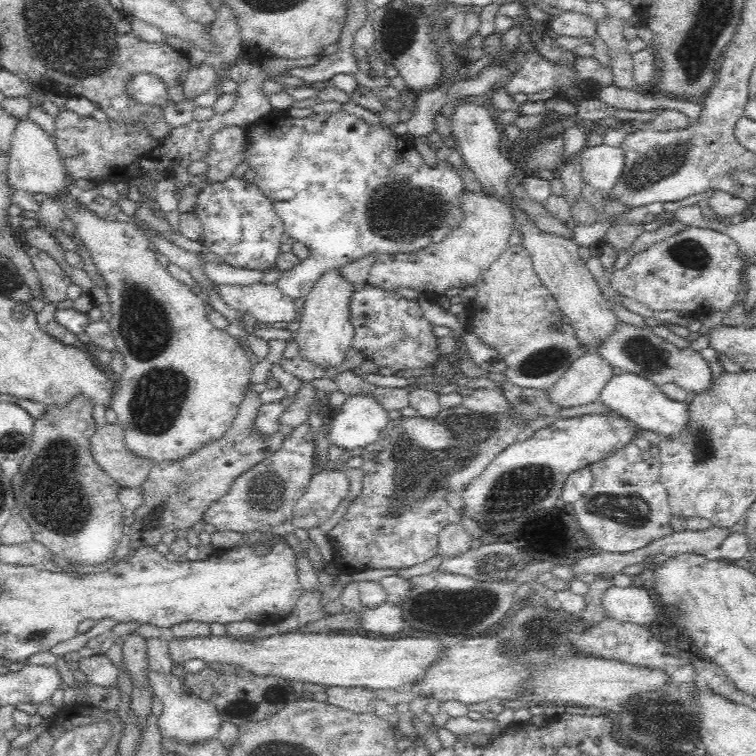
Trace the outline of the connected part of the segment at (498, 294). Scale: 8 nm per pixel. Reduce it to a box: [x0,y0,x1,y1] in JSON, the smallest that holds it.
[470,245,589,389]

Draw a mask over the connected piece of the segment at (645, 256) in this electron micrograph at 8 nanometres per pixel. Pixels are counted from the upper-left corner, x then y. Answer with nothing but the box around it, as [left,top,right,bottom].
[607,226,743,318]

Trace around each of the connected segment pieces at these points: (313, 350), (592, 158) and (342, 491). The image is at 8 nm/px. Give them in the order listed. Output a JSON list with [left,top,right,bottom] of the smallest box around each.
[[294,267,355,368],[581,144,624,193],[291,470,350,529]]

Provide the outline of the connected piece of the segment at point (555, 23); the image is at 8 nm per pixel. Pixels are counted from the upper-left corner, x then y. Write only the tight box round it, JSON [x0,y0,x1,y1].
[547,11,597,38]

